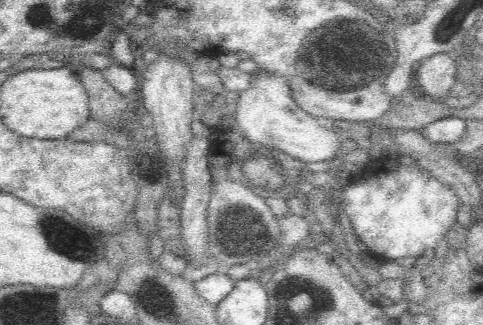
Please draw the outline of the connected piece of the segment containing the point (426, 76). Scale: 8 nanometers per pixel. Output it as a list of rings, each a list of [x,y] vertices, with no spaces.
[[[436,54],[416,66],[416,78],[424,96],[432,100],[446,100],[448,92],[456,84],[458,66],[450,54]]]

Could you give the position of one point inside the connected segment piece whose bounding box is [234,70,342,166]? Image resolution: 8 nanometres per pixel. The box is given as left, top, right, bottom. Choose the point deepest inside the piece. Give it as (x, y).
(266, 114)

